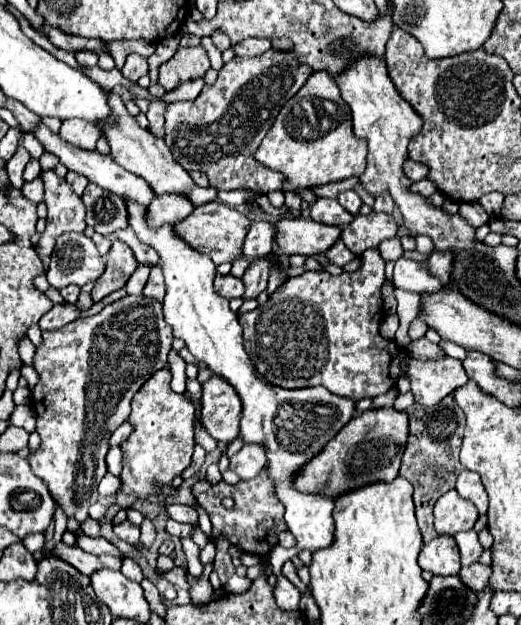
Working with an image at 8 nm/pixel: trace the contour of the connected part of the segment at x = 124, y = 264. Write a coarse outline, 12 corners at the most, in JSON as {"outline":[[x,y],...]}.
{"outline":[[114,240],[106,272],[92,288],[94,302],[124,288],[138,268],[130,246]]}

